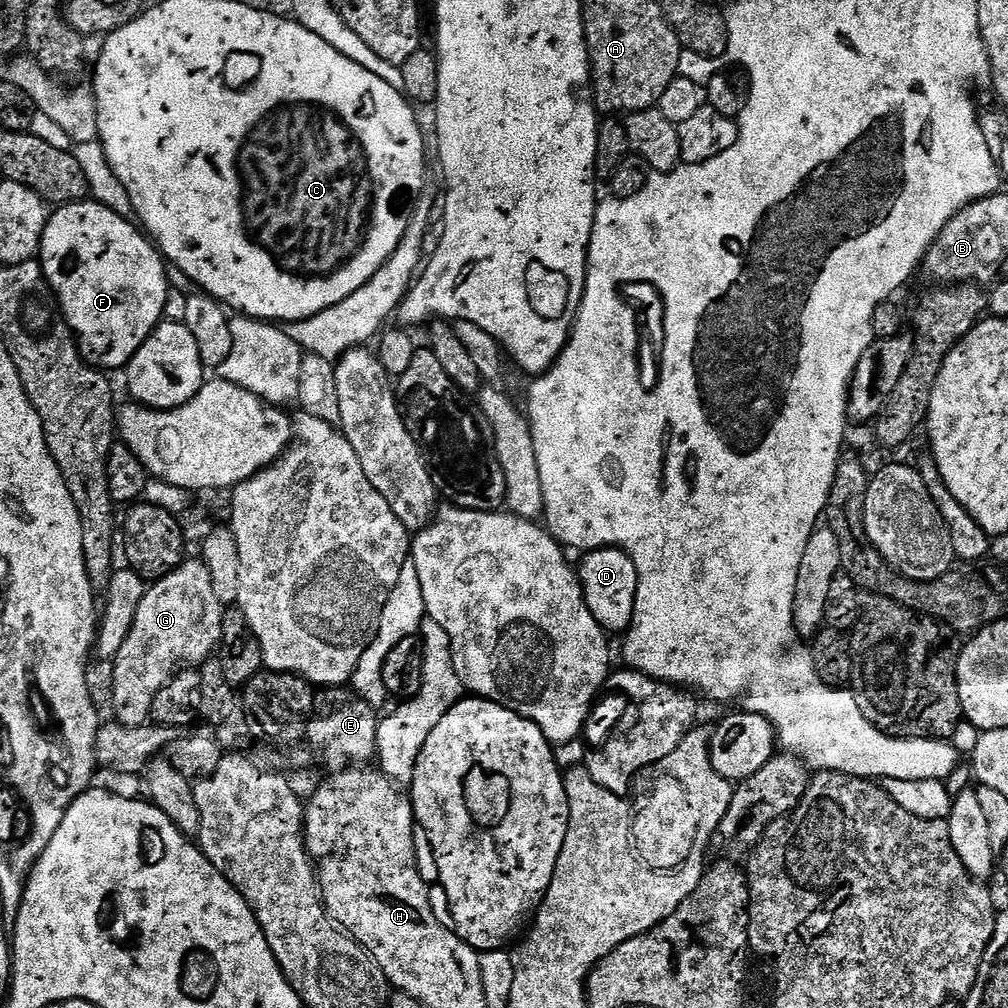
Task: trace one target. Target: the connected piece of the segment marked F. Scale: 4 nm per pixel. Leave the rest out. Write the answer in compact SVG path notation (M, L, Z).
M73 202L57 207L49 215L38 259L64 320L75 333L80 355L97 370L127 369L146 338L165 319L164 307L170 289L168 268L156 245L132 220L114 214L114 210L95 202Z

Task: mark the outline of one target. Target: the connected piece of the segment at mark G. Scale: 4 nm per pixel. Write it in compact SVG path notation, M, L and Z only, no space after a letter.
M201 559L184 560L179 567L158 578L148 589L137 607L131 630L117 652L112 665L112 704L119 724L131 728L143 727L152 714L154 698L163 686L183 666L200 666L221 645L221 620L224 608L214 595L213 582L210 581L209 568Z

